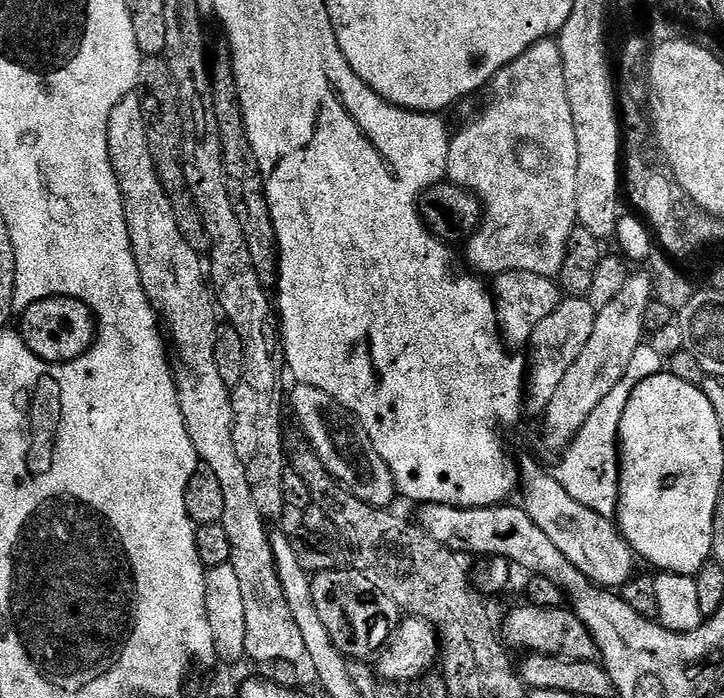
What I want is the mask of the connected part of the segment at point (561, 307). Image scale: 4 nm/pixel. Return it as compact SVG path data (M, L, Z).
M564 298L560 304L550 314L546 314L546 318L542 318L542 322L538 322L536 333L532 335L530 341L530 349L532 353L526 356L526 408L529 413L537 412L543 414L546 412L551 398L557 393L558 386L562 383L562 378L570 366L577 361L579 354L586 347L586 342L590 341L590 336L594 331L598 309L592 304L588 298Z

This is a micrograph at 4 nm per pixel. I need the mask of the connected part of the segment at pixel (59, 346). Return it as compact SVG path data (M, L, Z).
M48 296L19 313L18 331L26 346L47 364L68 364L86 354L96 340L96 317L82 301L66 296Z

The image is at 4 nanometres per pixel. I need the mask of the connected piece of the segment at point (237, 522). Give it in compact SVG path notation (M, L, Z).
M242 496L238 502L226 502L222 531L229 535L231 565L242 588L242 601L245 614L247 657L264 662L288 662L299 666L299 672L311 677L312 666L308 663L307 650L302 632L286 606L286 594L282 582L276 577L276 559L272 553L269 529L263 514L249 496Z

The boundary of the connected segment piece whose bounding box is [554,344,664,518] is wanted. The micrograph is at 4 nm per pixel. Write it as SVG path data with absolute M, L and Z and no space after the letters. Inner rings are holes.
M643 344L638 347L620 382L602 399L601 404L589 420L582 426L576 438L563 449L564 461L554 469L558 482L566 488L570 498L580 502L590 510L609 518L615 517L620 502L620 466L618 463L618 441L620 423L626 410L626 402L630 402L630 394L646 378L654 377L663 371L664 359L654 350L652 345Z

